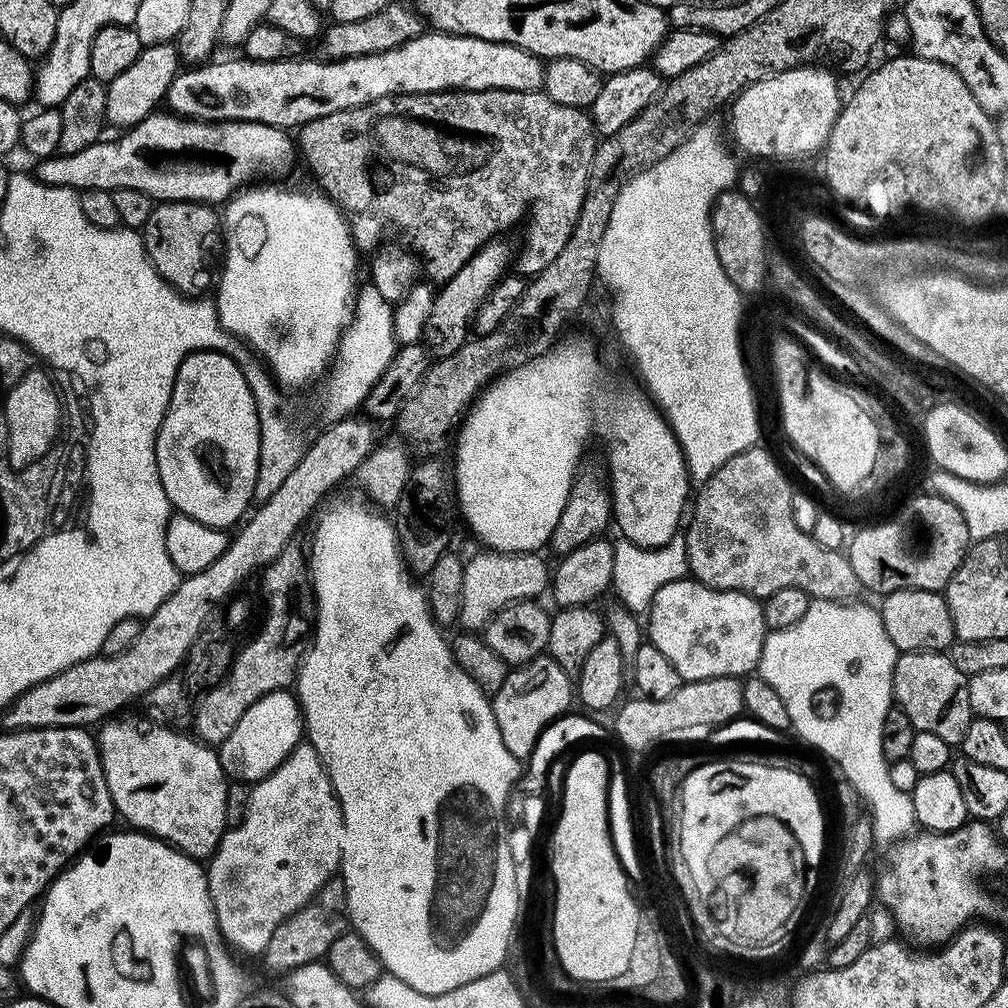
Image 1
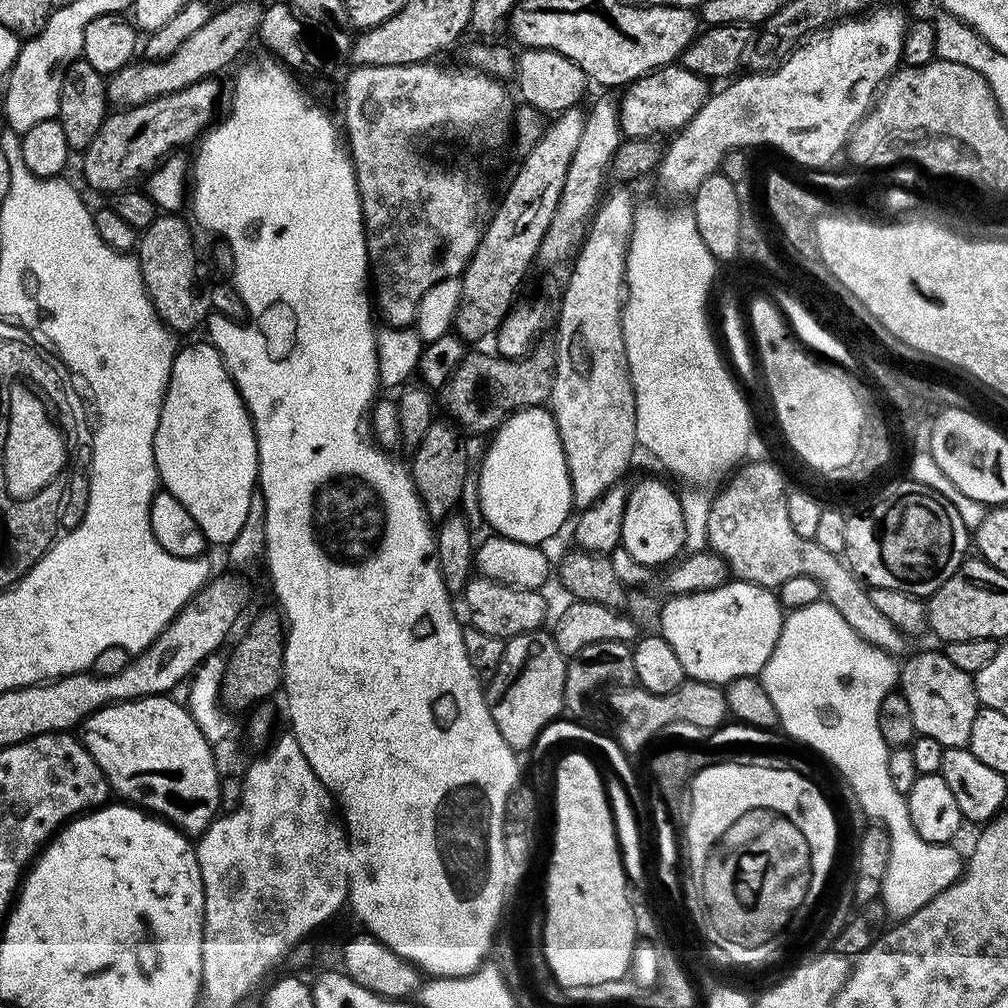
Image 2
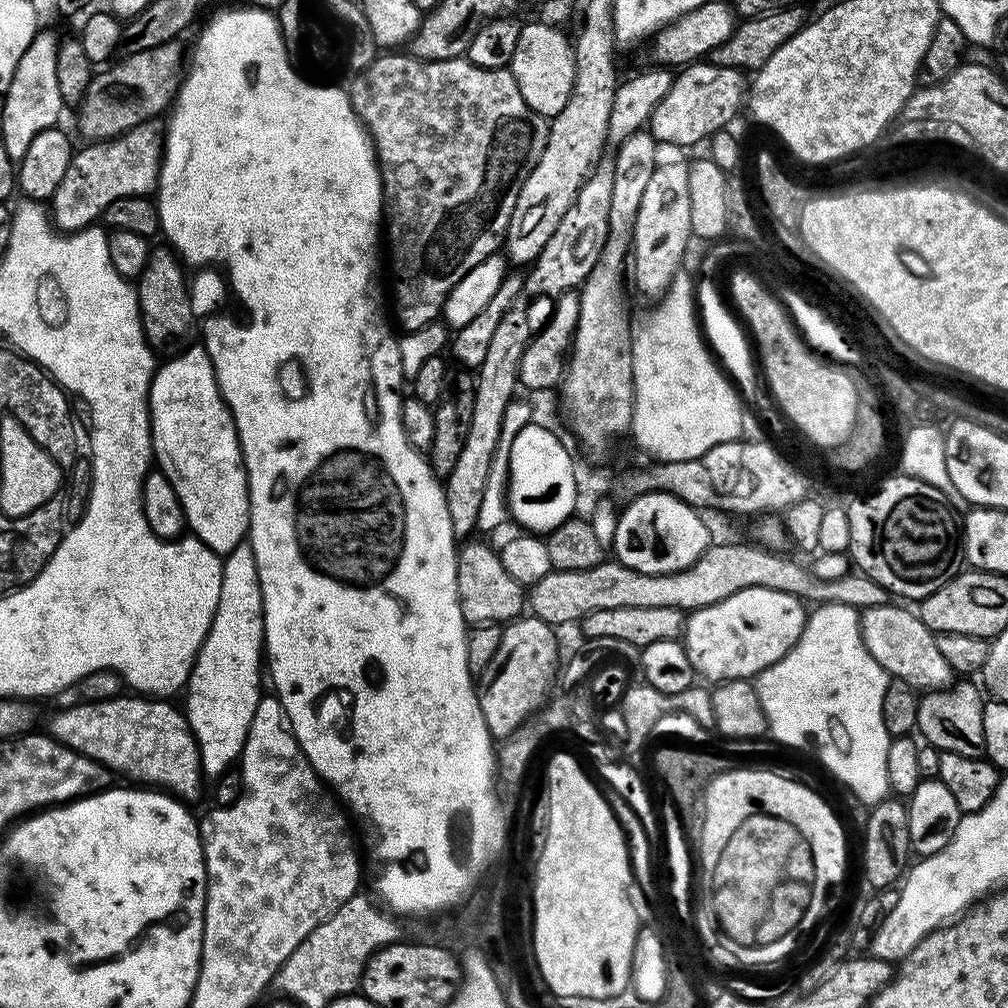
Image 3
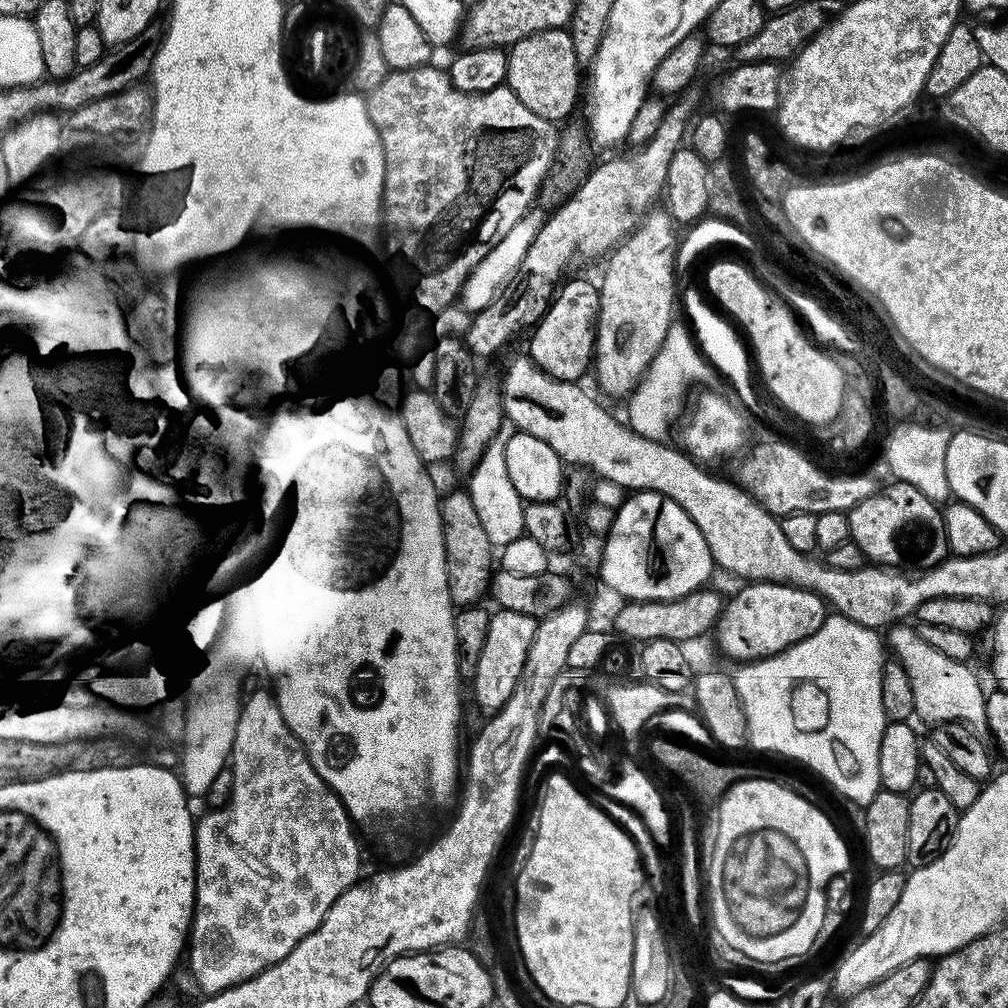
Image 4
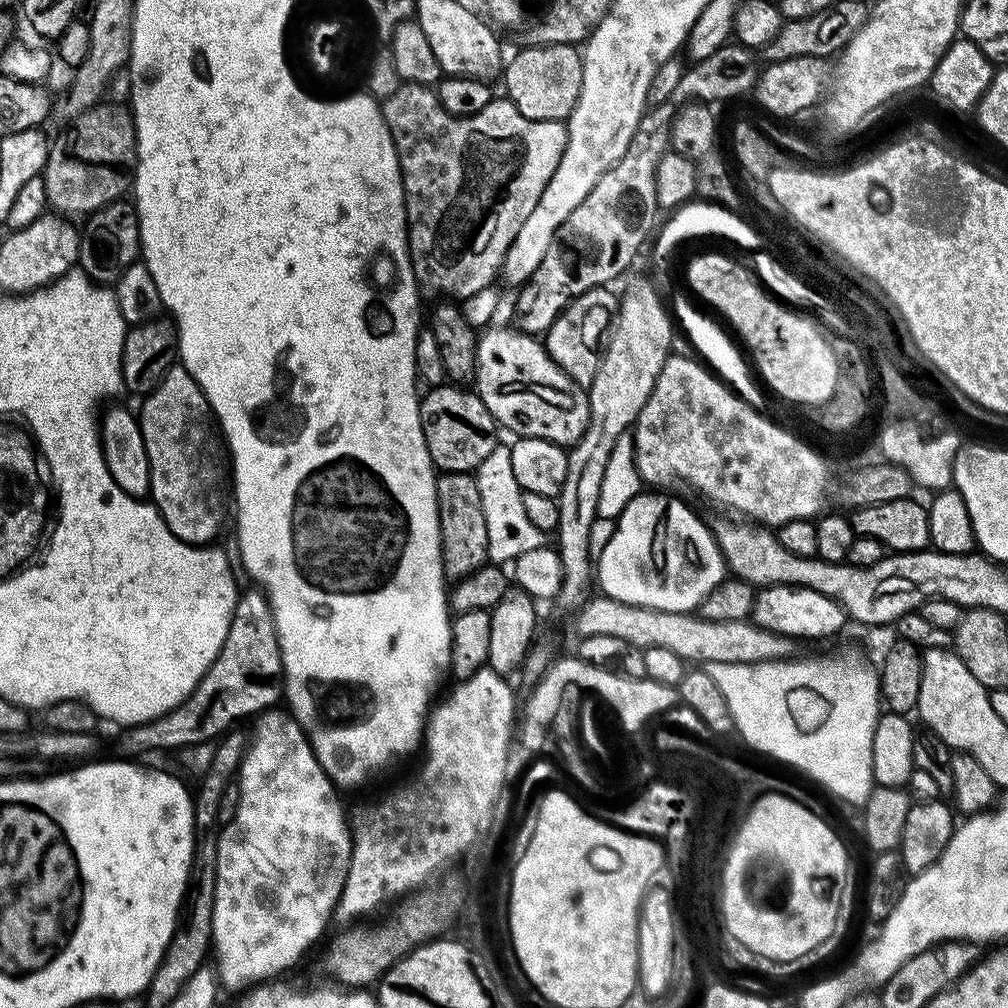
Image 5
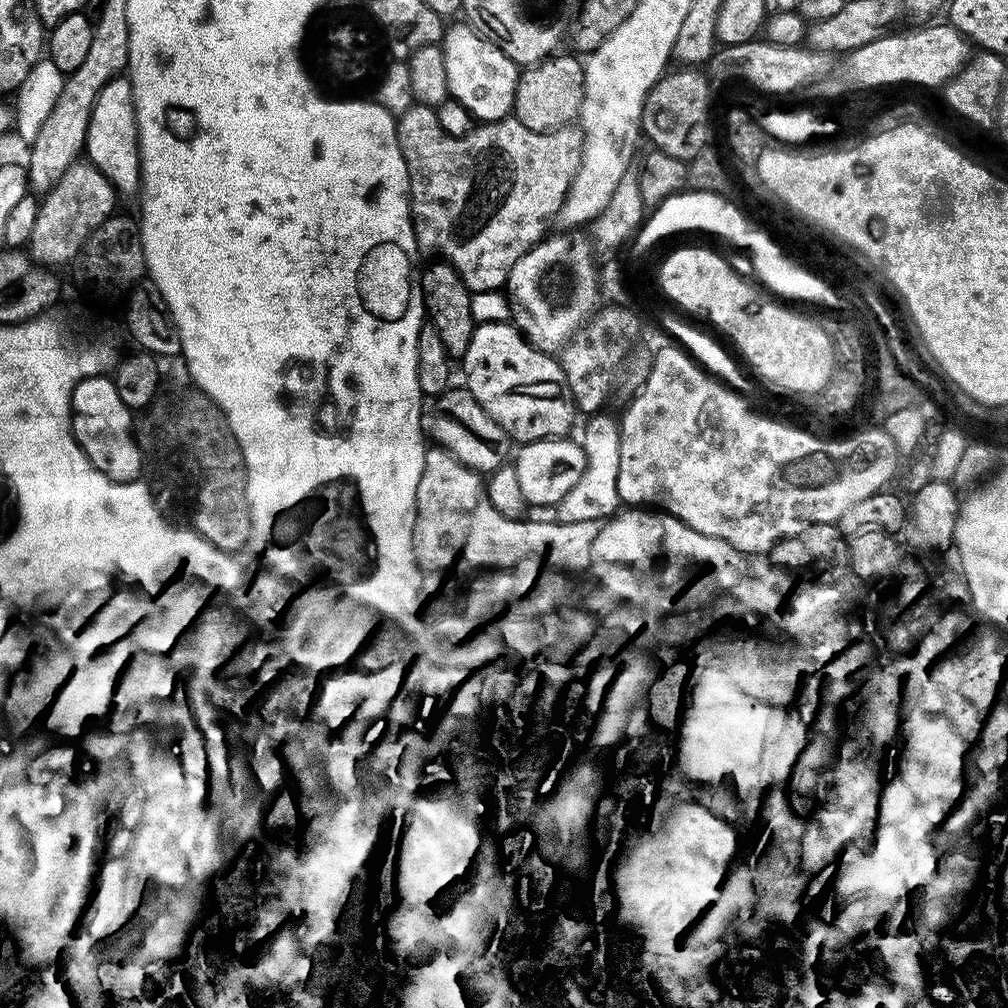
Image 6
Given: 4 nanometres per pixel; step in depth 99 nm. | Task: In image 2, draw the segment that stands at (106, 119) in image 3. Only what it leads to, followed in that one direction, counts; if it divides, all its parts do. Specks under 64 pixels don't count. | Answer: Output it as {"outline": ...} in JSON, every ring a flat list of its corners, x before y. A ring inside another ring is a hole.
{"outline":[[232,4,229,8,215,11,202,26,202,30,190,34,174,54,164,60,148,60,127,64,122,70,112,73,107,77,108,103,117,109,133,108,139,104,150,102,159,96,182,90,186,86,215,77,251,40,257,35,260,27,261,5]]}

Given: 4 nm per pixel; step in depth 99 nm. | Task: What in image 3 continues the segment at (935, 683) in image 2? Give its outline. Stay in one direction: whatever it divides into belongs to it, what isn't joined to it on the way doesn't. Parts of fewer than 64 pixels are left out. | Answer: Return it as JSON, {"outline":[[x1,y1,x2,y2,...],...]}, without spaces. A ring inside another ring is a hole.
{"outline":[[972,682,953,683,947,690,928,690,919,697,918,718,916,726,919,735,924,735,924,740,929,745,939,749,940,752,953,752,962,754,966,758,981,758,984,756,984,735,982,734,982,710,984,709,985,697,980,696,981,689]]}

